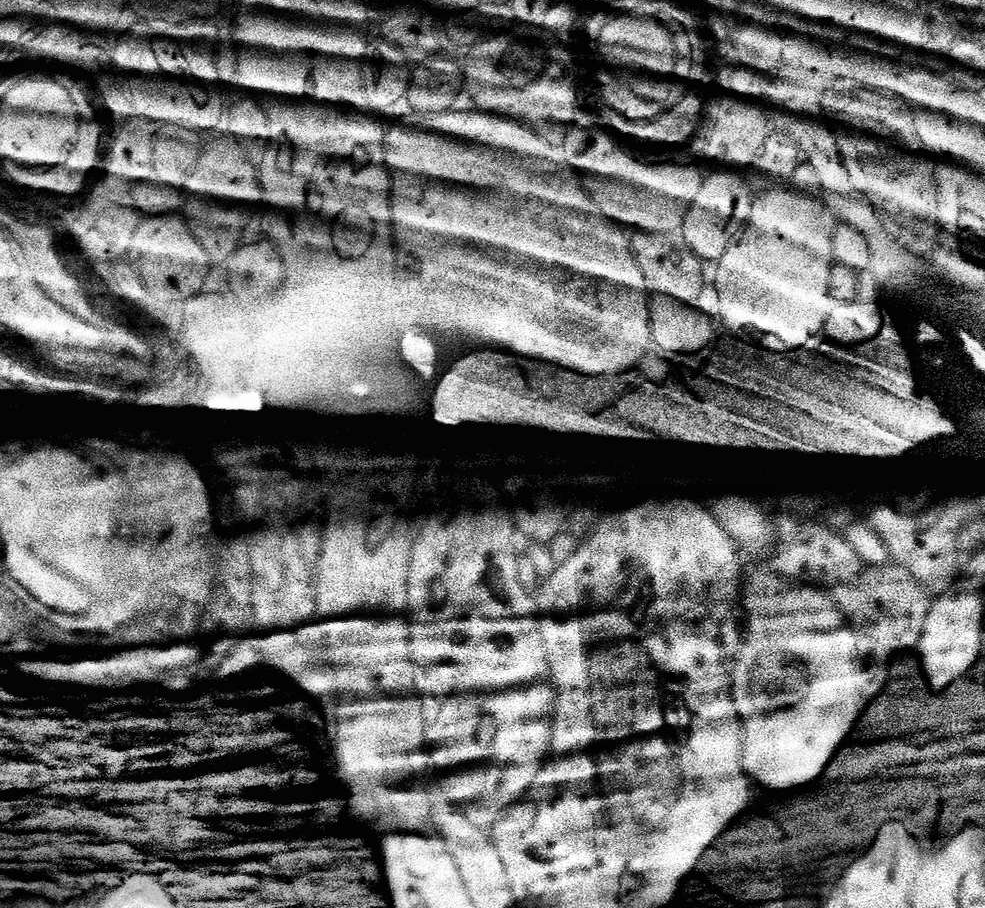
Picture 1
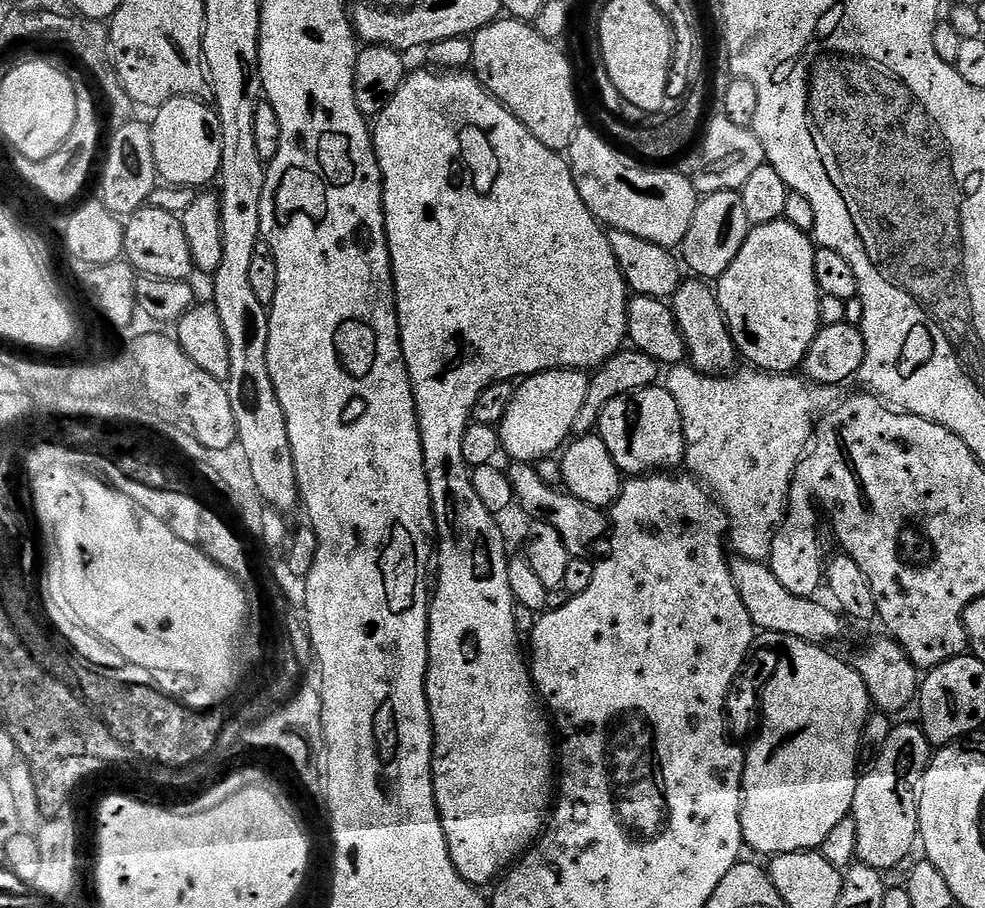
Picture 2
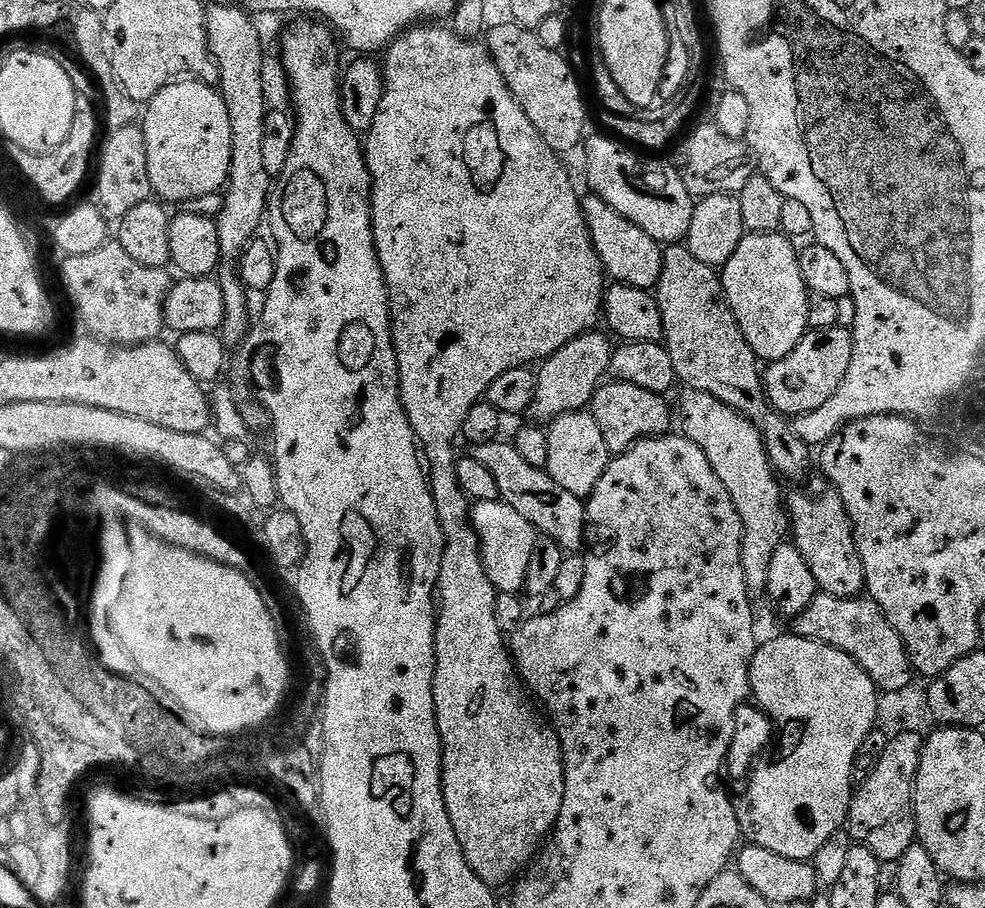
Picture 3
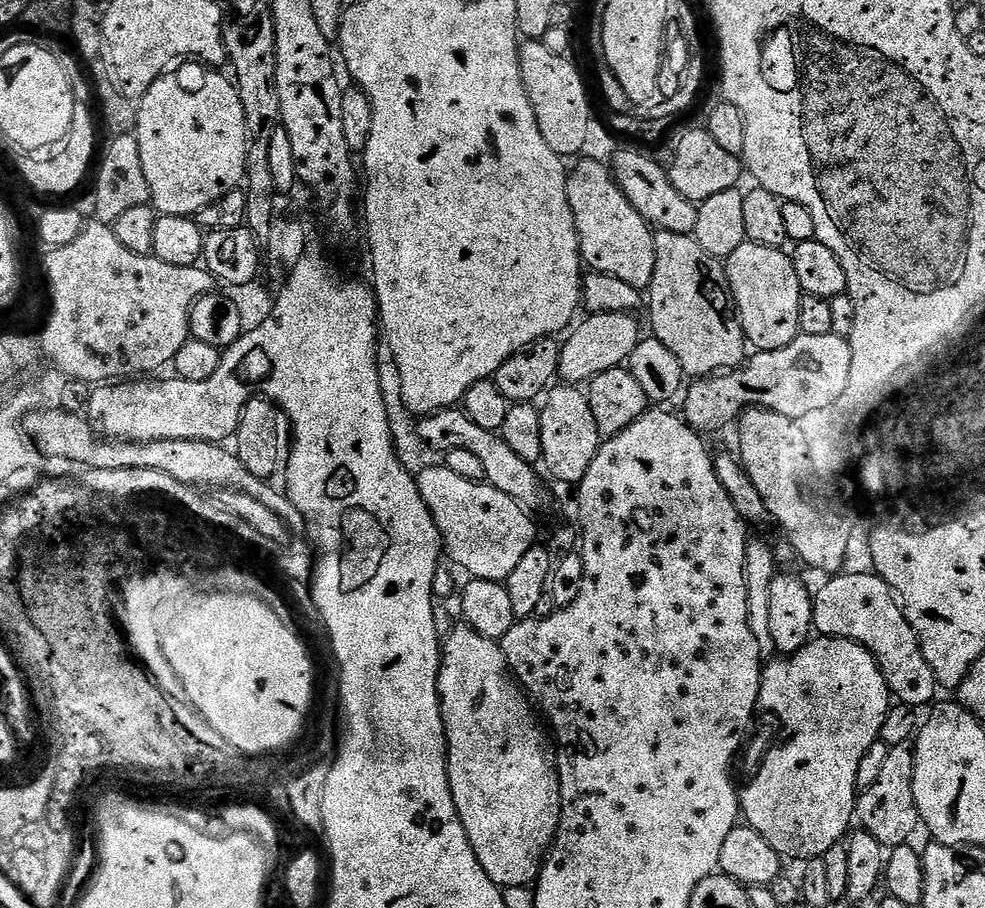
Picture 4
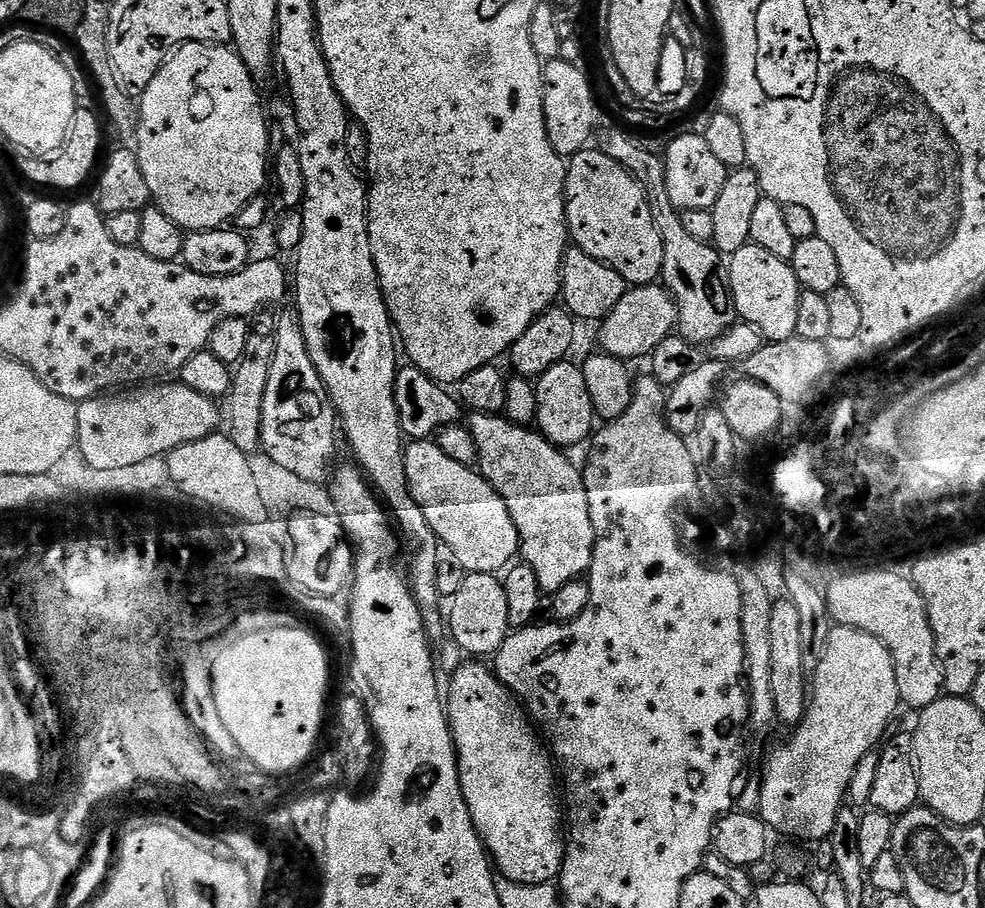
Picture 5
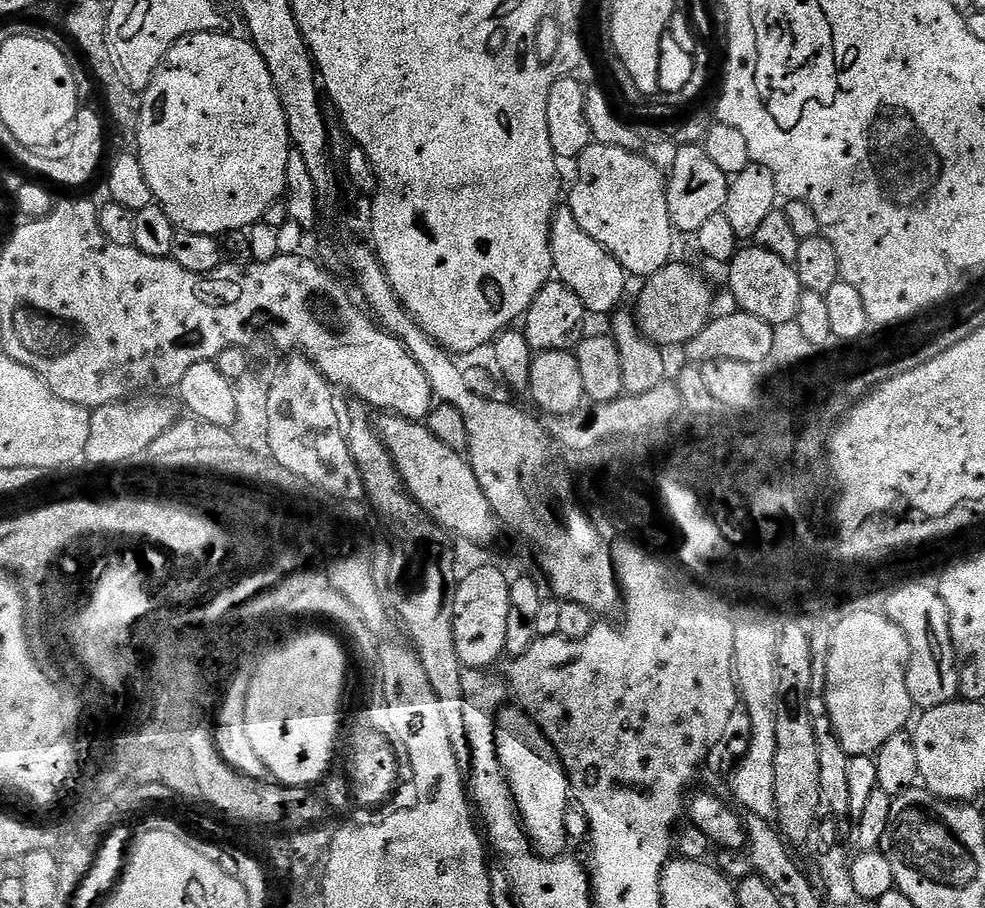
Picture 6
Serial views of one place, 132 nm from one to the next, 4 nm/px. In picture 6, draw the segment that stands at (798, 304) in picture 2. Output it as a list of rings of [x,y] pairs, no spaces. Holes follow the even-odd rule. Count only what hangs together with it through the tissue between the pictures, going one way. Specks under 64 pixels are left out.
[[[744,246],[732,257],[726,271],[728,288],[736,299],[735,307],[739,311],[748,312],[773,326],[795,321],[802,289],[795,267],[778,258],[778,254],[770,254],[770,250],[759,246]]]

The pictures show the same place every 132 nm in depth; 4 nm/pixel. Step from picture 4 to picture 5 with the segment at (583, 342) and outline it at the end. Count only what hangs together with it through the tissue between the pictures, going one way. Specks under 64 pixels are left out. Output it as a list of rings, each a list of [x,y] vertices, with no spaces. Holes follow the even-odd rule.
[[[659,283],[632,286],[622,298],[622,302],[618,302],[618,306],[614,306],[612,313],[602,321],[602,348],[609,356],[625,362],[633,362],[632,360],[638,359],[639,356],[648,358],[667,336],[673,335],[676,327],[676,303],[667,288]]]

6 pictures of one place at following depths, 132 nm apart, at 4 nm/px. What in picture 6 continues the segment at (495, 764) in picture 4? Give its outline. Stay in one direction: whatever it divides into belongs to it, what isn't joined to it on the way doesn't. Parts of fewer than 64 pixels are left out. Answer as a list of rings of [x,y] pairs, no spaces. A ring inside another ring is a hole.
[[[505,706],[496,714],[496,754],[512,788],[516,811],[539,856],[552,860],[569,851],[565,816],[570,810],[568,775],[554,746],[519,706]]]

